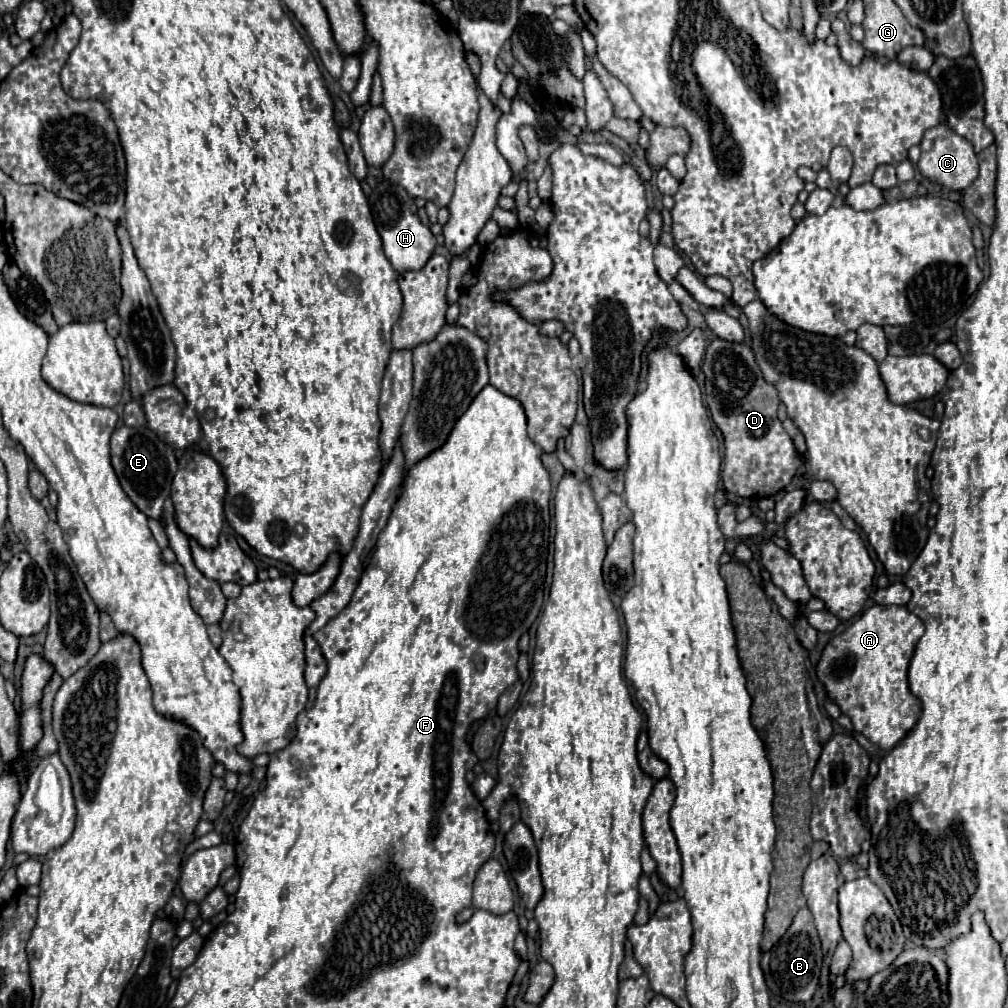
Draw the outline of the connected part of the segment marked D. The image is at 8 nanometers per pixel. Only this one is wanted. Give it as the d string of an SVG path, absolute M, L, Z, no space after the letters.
M712 340L706 348L702 370L706 374L706 406L714 424L724 434L722 482L726 490L754 500L774 496L804 462L776 416L780 404L776 388L764 380L754 352L746 344Z

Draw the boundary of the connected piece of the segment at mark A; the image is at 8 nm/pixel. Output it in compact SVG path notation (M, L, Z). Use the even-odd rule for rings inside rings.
M874 604L848 630L844 630L828 642L818 662L818 678L824 684L828 696L840 706L842 714L846 714L852 720L856 732L864 734L872 744L880 746L886 752L894 748L902 740L902 736L906 736L906 732L916 724L922 712L920 700L908 690L908 664L922 634L922 620L916 614L912 614L906 606Z

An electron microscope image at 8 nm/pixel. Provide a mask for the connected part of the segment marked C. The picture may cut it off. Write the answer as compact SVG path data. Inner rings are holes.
M938 124L934 128L928 128L924 132L924 138L920 142L920 160L918 160L918 170L922 172L922 176L926 176L928 180L948 188L948 190L966 190L976 178L978 178L978 158L976 152L972 148L972 144L958 136L950 126L946 124Z

